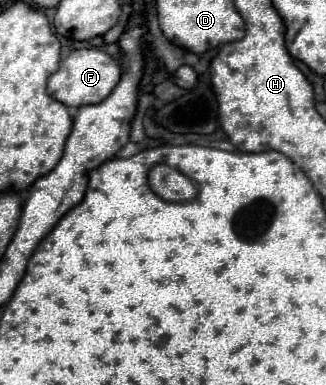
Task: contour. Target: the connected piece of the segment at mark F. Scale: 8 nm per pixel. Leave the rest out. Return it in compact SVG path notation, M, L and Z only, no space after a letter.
M85 48L85 50L75 50L71 52L63 62L61 68L49 78L49 94L63 102L65 106L87 106L87 104L99 104L101 100L105 100L111 90L117 86L121 78L121 68L119 64L103 50L97 48Z

